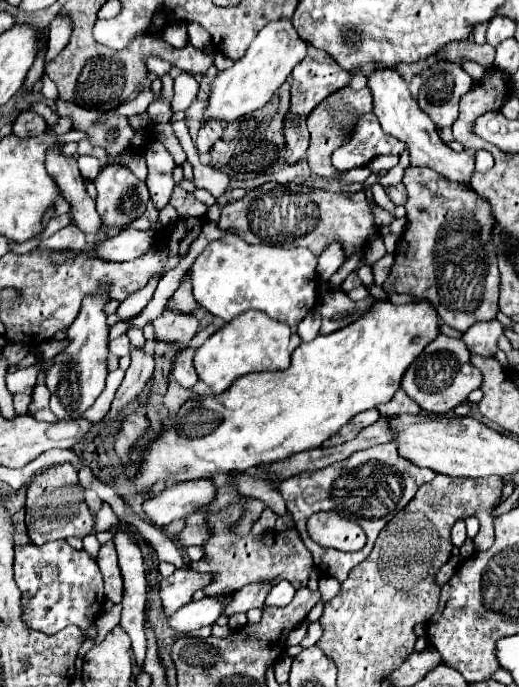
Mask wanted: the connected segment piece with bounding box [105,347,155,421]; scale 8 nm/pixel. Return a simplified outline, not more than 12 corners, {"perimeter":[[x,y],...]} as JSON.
{"perimeter":[[131,349],[131,365],[105,421],[137,399],[153,373],[151,349]]}

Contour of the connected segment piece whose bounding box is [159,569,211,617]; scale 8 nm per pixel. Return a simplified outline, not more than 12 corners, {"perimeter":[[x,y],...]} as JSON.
{"perimeter":[[177,569],[159,581],[165,615],[187,605],[211,577]]}

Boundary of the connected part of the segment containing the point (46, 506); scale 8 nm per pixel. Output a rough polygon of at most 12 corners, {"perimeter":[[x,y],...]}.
{"perimeter":[[77,469],[37,475],[27,489],[33,545],[93,533]]}

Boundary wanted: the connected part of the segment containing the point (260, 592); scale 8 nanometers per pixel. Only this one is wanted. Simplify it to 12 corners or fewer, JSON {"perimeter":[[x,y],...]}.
{"perimeter":[[245,585],[225,603],[225,617],[263,607],[271,585]]}

